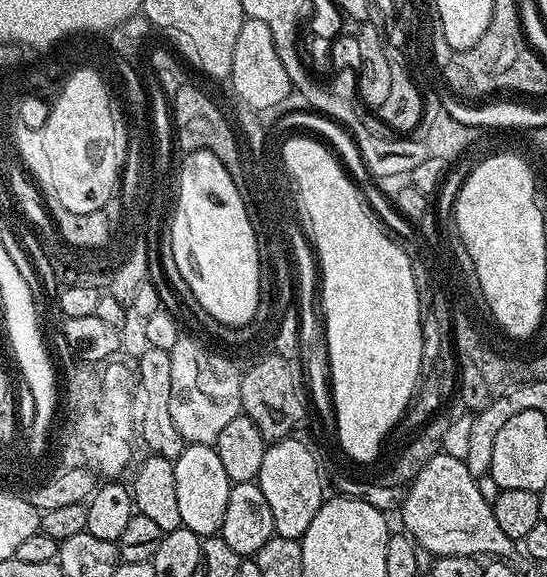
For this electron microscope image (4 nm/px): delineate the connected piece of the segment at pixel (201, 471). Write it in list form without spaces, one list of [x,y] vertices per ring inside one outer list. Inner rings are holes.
[[[186,444],[182,453],[173,461],[173,466],[182,526],[195,531],[195,535],[201,538],[220,534],[231,482],[227,471],[223,471],[223,463],[219,460],[216,448],[211,445]]]

